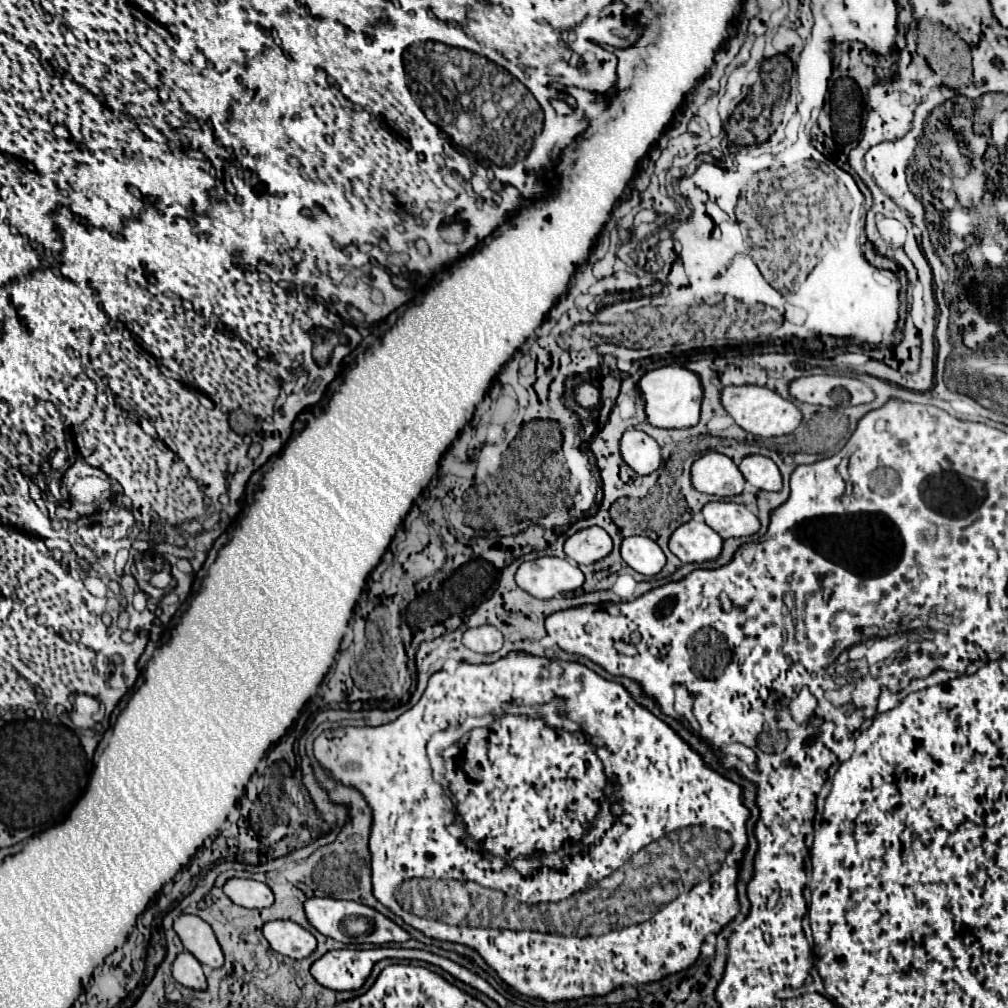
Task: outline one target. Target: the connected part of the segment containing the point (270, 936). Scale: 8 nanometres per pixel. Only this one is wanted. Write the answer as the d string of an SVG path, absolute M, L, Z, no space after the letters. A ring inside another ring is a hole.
M269 921L263 925L263 935L273 951L293 959L303 959L317 947L315 937L293 921Z

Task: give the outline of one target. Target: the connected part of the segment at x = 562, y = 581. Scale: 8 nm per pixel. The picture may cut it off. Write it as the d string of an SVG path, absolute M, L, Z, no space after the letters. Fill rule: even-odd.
M539 557L519 565L515 581L521 589L537 599L549 599L557 593L567 593L583 585L585 577L579 567L561 557Z

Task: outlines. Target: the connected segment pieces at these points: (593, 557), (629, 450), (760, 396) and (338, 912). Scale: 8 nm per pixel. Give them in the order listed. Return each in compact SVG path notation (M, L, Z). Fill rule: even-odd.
M593 525L593 527L579 529L571 537L567 537L563 551L565 551L567 559L589 565L589 563L605 557L611 551L611 547L613 547L611 537L601 527Z
M627 429L623 433L619 451L623 461L639 475L649 475L661 465L661 449L657 441L639 429Z
M759 385L723 387L721 389L721 405L725 407L725 411L733 417L733 421L741 429L745 429L753 435L761 435L761 437L777 437L777 435L793 433L793 429L801 423L801 413L793 405L793 401L783 399L779 393L775 393L767 387L759 387Z
M311 897L305 901L305 915L309 923L325 937L331 937L341 943L369 943L369 945L381 945L381 943L401 943L409 939L409 933L395 925L391 919L381 915L379 911L365 907L355 901L339 901L331 897Z

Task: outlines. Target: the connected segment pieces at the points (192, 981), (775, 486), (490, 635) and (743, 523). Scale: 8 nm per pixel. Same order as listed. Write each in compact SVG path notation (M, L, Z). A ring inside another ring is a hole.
M183 951L175 957L171 971L175 981L179 981L181 985L191 989L205 989L205 975L201 971L201 963L189 951Z
M747 455L739 463L739 471L745 481L763 489L763 491L779 491L781 489L781 473L777 465L763 455Z
M493 625L467 627L463 631L463 645L479 653L493 653L501 649L503 635L499 629L493 629Z
M711 501L703 507L705 523L715 529L723 539L729 537L743 537L753 535L759 531L759 519L739 503L727 503L727 501Z

